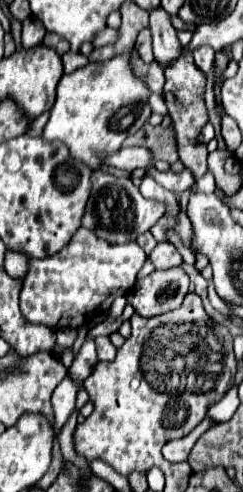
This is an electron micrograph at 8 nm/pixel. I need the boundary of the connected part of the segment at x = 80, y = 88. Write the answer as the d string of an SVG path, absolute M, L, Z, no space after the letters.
M131 49L115 55L105 63L87 63L85 67L63 75L57 87L57 101L45 125L43 139L63 139L73 157L79 157L89 167L99 167L103 155L117 151L123 141L135 135L151 117L149 87L133 73Z

